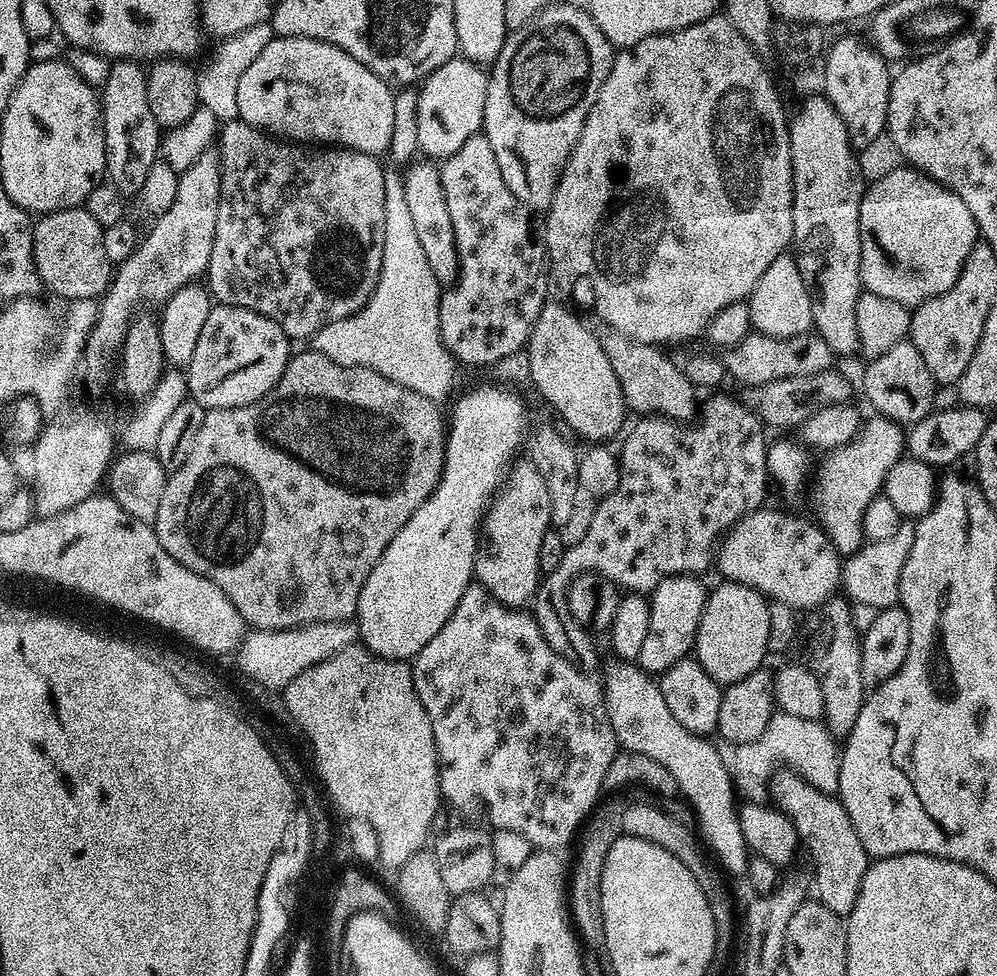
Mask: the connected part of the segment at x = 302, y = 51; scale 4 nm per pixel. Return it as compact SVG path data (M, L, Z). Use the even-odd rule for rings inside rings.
M301 36L273 38L238 82L238 114L250 126L288 142L349 148L374 157L387 153L390 146L390 134L394 134L394 104L393 89L362 66L362 62L350 58L350 54L338 46Z

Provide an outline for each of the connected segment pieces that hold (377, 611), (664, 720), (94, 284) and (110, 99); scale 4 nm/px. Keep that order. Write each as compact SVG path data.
M484 384L481 388L472 388L469 392L464 392L460 397L458 396L451 401L451 404L453 403L452 416L450 412L446 420L444 469L440 475L438 486L432 491L432 496L429 500L422 502L422 506L418 506L418 510L414 510L410 522L406 522L406 526L402 526L402 530L398 530L394 542L390 542L390 546L386 546L386 550L382 554L382 558L374 566L370 578L366 578L366 582L362 586L362 594L358 598L354 620L358 625L359 639L362 641L364 647L370 649L375 656L380 656L383 660L411 661L420 653L422 646L426 646L426 642L430 642L430 638L434 638L434 634L438 634L442 630L442 626L446 626L450 614L454 614L454 606L458 606L458 598L462 598L462 594L474 580L476 553L478 551L478 529L481 527L482 517L487 512L488 505L492 502L492 497L496 495L498 489L503 485L508 475L508 469L512 467L514 461L517 459L518 453L516 451L519 448L521 451L522 445L526 440L526 433L530 428L530 425L528 426L527 406L520 401L518 393L511 392L508 388L499 388L496 384Z
M615 663L602 676L602 687L617 745L625 752L647 754L654 758L654 762L662 762L662 766L674 774L674 782L678 782L680 787L679 795L685 796L689 806L696 811L696 820L700 823L699 835L702 840L704 835L703 843L712 847L711 855L720 859L726 871L743 877L748 870L750 853L742 836L738 793L725 757L724 760L720 757L719 750L711 744L713 741L709 737L686 730L686 726L670 714L670 706L666 706L666 698L662 698L659 683L639 663Z
M83 206L41 215L32 226L32 253L41 285L61 296L64 302L96 300L103 296L114 275L114 265L106 258L103 233L104 229L90 218Z
M116 60L99 93L106 176L126 198L139 197L150 166L162 152L162 129L150 111L150 101L146 98L147 85L145 69L137 61Z

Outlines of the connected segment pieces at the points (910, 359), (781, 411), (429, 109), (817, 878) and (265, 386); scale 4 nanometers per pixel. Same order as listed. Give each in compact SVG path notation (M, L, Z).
M904 339L898 346L890 346L886 354L867 361L864 372L864 396L873 413L895 420L901 426L911 426L934 411L936 402L936 379L926 370L922 354L913 346L911 340Z
M830 367L818 374L802 374L798 378L778 378L778 382L766 382L762 386L744 388L742 399L748 405L748 409L755 412L769 429L792 428L794 430L814 414L818 414L818 410L826 410L826 406L846 404L853 399L851 382L842 373L836 371L835 367Z
M463 58L447 60L442 66L438 66L438 70L434 70L424 77L418 88L418 142L416 147L421 153L425 152L428 155L425 157L431 158L436 162L443 162L448 159L450 154L454 154L454 150L460 149L466 143L466 138L477 135L483 129L488 78L489 73L481 65Z
M791 770L773 772L768 796L773 805L779 806L792 819L801 845L812 855L815 899L834 910L834 914L847 918L854 910L854 902L858 902L858 890L870 863L862 838L858 838L854 822L850 822L850 814L846 814L833 793L818 790L799 772Z
M217 303L202 326L194 358L186 369L187 395L206 410L252 404L282 378L290 359L288 344L288 335L270 318L254 310Z

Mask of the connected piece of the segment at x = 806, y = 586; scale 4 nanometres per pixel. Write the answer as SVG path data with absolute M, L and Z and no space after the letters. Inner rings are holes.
M768 507L743 516L728 531L718 545L715 567L720 567L725 581L757 588L768 600L786 602L797 610L819 609L837 595L836 587L841 587L842 557L819 523Z

